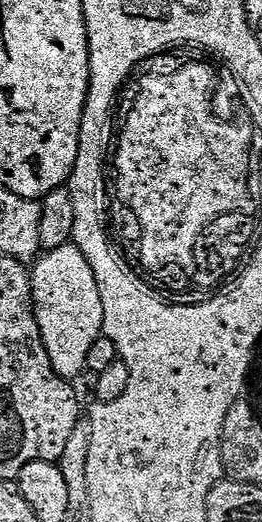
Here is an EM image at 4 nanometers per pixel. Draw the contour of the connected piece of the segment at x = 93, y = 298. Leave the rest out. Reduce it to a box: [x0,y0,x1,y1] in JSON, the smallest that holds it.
[30,242,104,381]

